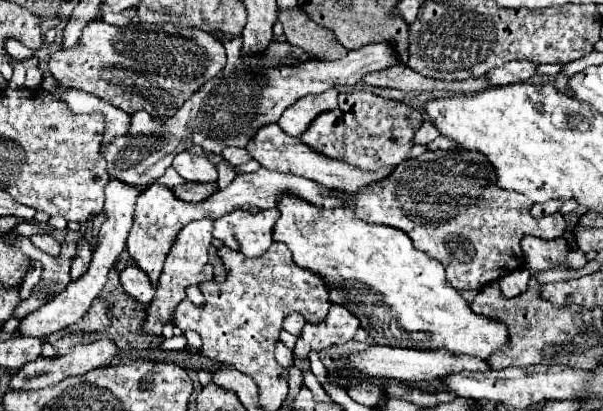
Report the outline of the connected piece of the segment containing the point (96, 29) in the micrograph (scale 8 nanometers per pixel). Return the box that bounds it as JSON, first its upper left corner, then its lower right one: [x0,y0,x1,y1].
[49,19,225,119]

